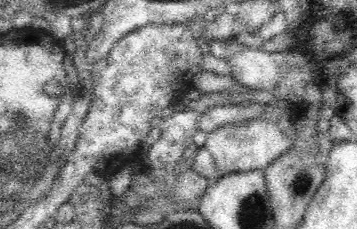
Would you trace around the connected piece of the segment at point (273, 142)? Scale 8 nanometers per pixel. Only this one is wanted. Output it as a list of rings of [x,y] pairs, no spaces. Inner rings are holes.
[[[253,115],[249,116],[246,121],[226,124],[216,128],[213,132],[202,134],[200,140],[201,145],[212,153],[222,176],[233,172],[264,170],[294,144],[292,139],[284,133],[284,129],[278,128],[276,123]]]

